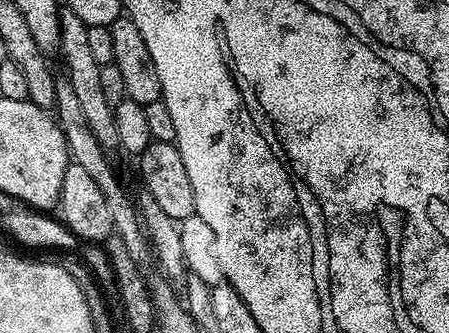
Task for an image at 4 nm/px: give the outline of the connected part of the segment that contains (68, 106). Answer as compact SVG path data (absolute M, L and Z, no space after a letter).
M66 76L58 77L56 83L56 99L58 102L53 107L56 114L58 126L62 128L62 134L66 140L66 146L70 152L71 162L80 167L84 167L84 171L88 171L88 175L92 175L100 186L100 191L104 194L104 199L108 202L108 208L112 214L112 223L114 224L114 232L121 235L124 243L128 246L128 252L131 253L132 259L136 259L139 266L145 266L146 260L149 262L152 257L151 248L148 242L146 232L135 202L132 197L126 194L126 189L122 186L120 178L114 174L114 169L110 166L107 150L96 139L96 135L92 135L92 127L88 127L88 119L84 115L80 102L76 100L76 94L72 92L72 83Z

